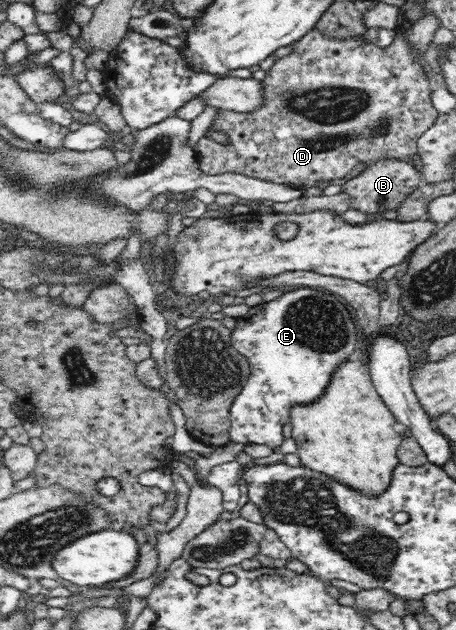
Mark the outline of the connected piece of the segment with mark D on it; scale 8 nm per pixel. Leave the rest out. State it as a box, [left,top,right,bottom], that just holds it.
[194,29,438,192]

